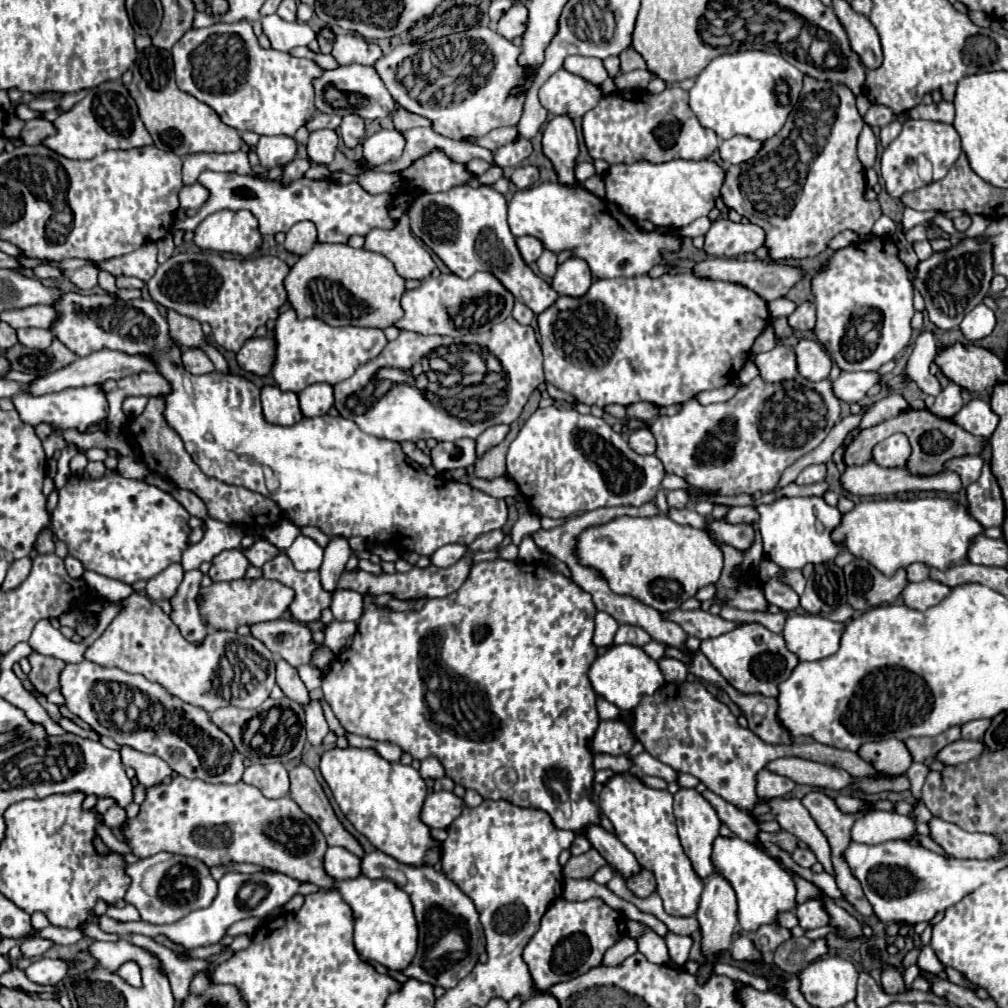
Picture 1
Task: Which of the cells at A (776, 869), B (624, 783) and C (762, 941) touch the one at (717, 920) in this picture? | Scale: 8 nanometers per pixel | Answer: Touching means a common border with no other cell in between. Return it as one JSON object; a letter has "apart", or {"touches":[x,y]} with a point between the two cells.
{"A":{"touches":[735,895]},"B":{"touches":[700,897]},"C":"apart"}

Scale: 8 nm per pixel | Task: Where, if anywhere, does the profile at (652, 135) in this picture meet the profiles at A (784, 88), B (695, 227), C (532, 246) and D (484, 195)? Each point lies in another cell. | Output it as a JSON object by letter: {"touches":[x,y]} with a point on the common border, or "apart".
{"A":{"touches":[699,120]},"B":"apart","C":"apart","D":"apart"}

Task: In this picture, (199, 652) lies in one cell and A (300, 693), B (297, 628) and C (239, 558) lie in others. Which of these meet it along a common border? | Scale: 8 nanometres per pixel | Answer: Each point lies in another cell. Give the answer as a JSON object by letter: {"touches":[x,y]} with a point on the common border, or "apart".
{"A":{"touches":[274,672]},"B":{"touches":[264,645]},"C":"apart"}

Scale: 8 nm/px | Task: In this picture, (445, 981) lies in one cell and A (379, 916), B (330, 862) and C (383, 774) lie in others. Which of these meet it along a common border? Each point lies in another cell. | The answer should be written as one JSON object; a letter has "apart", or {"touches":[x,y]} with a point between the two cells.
{"A":{"touches":[417,925]},"B":{"touches":[360,865]},"C":{"touches":[402,862]}}

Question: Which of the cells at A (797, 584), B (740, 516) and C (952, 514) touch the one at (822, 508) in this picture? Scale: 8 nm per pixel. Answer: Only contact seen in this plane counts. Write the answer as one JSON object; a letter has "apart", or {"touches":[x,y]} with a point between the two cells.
{"A":{"touches":[791,569]},"B":{"touches":[758,513]},"C":{"touches":[834,530]}}

